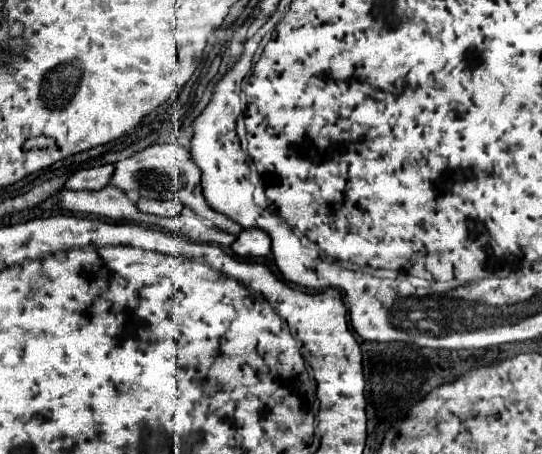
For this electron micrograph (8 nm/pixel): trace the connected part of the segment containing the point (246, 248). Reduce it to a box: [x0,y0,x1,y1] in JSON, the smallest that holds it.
[231,229,271,257]

